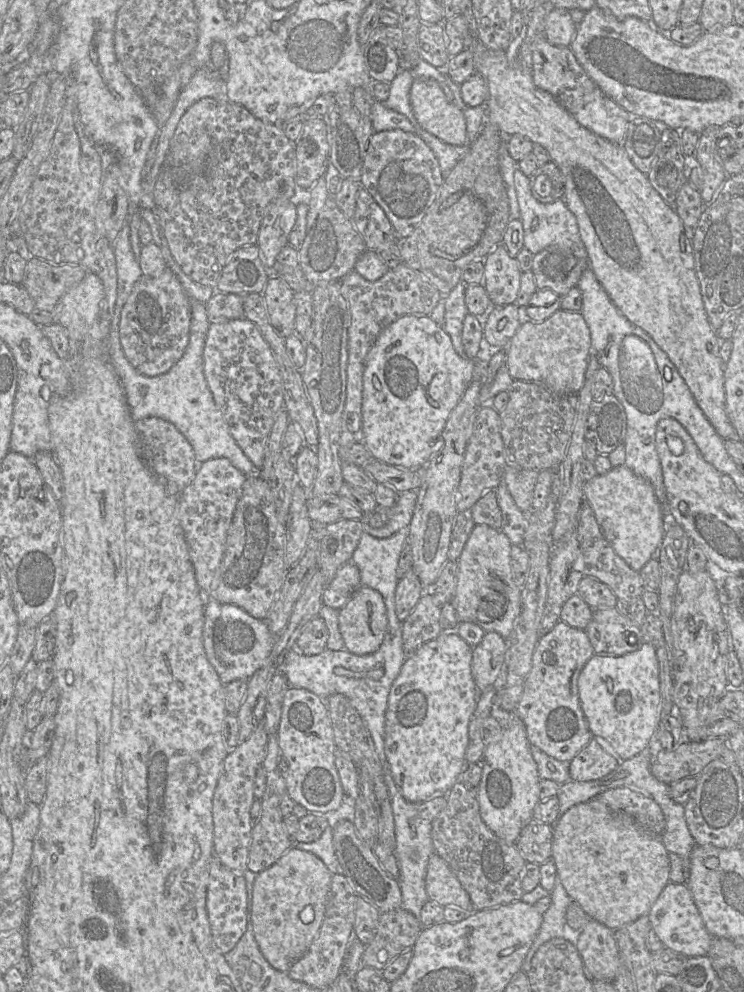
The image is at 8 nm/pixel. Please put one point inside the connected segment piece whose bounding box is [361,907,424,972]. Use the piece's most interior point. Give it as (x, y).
(398, 930)

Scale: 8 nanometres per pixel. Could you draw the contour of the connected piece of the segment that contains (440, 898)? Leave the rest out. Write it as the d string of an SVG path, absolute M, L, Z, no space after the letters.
M437 853L429 858L425 885L430 900L442 907L453 906L468 912L476 911L467 891L448 864Z

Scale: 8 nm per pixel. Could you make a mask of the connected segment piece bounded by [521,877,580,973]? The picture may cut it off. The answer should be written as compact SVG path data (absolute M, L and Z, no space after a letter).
M556 877L556 884L552 891L549 892L551 905L543 913L542 924L537 935L523 961L521 971L527 973L531 960L539 947L553 938L564 938L576 946L580 932L570 928L566 920L567 907L571 902L565 888L560 880Z

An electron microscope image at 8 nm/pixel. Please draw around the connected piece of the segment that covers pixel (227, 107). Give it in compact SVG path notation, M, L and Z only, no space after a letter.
M205 97L183 114L174 137L204 129L210 137L207 153L207 186L198 190L180 190L173 183L172 168L166 164L155 181L155 215L167 239L170 252L183 272L193 281L215 288L228 259L238 248L257 243L266 208L275 200L290 200L295 191L295 141L287 138L282 125L256 118L244 106L227 98Z

